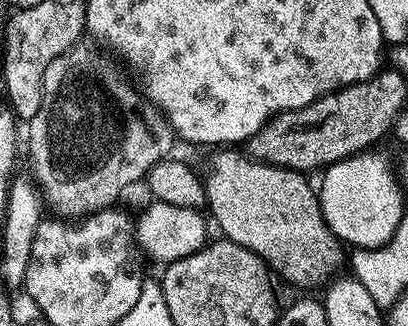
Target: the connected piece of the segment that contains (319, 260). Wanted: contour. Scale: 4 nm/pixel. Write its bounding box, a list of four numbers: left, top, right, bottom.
[204,149,344,288]

